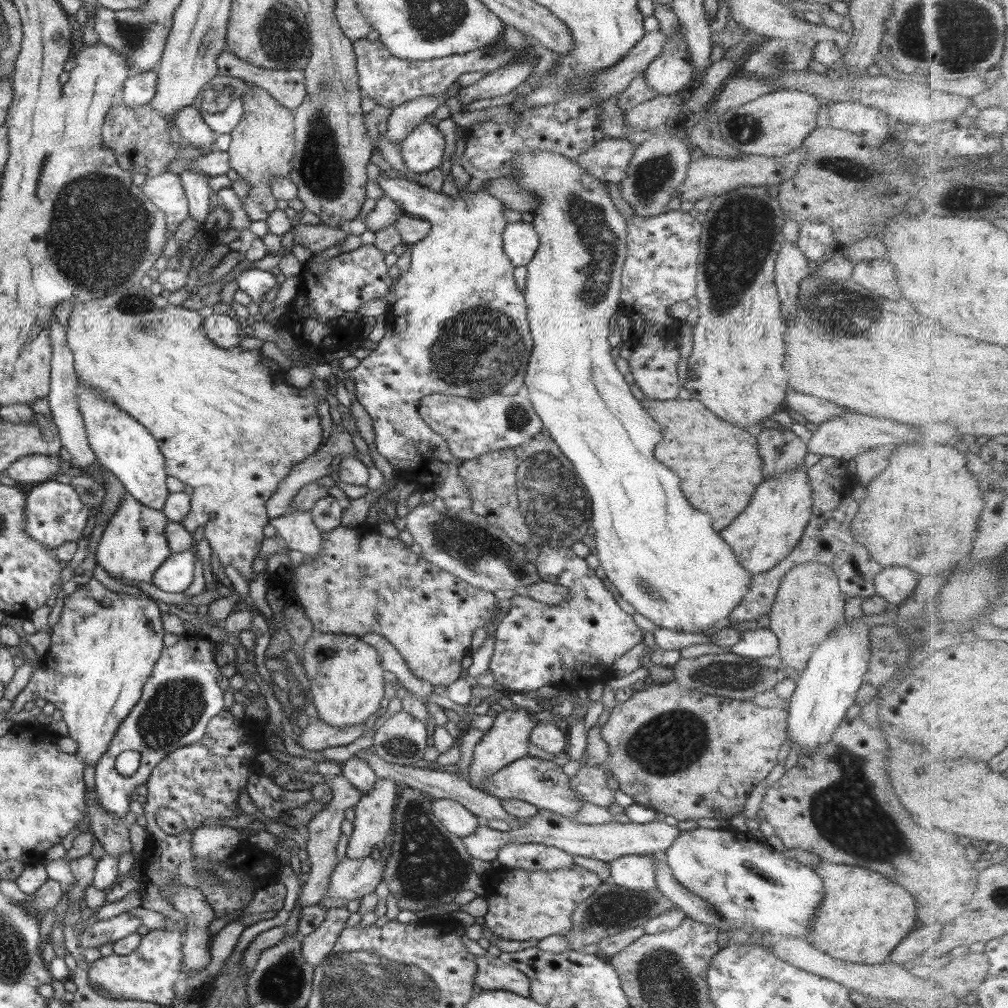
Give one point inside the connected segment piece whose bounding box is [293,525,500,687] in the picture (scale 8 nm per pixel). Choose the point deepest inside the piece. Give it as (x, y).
(362, 581)

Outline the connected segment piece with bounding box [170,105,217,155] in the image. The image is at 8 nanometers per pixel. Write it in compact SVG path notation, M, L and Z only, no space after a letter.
M194 105L178 110L170 121L180 131L182 141L192 148L198 148L202 155L217 150L215 146L217 135L206 125L206 121L202 119L200 111Z

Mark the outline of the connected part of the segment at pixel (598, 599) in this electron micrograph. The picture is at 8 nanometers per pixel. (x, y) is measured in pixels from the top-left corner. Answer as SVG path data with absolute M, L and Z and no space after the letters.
M543 546L535 564L540 580L568 588L568 597L560 605L542 604L523 592L510 598L511 609L496 629L495 650L488 666L495 680L506 687L508 693L529 695L544 686L556 687L561 692L589 691L595 685L611 680L614 661L643 642L642 630L633 616L622 610L595 570L590 569L585 558L576 556L570 547Z

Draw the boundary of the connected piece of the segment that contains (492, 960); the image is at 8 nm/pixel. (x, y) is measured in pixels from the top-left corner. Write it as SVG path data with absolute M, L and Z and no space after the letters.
M486 953L475 958L477 973L474 982L484 991L506 991L530 997L530 983L526 973L505 964L499 957Z

